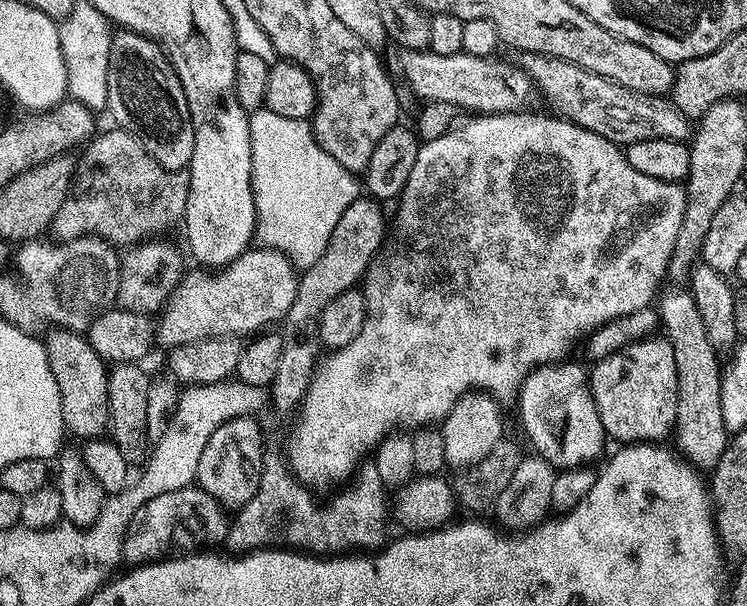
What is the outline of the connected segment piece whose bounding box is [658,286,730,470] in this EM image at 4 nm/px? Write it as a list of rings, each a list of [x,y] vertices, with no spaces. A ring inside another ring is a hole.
[[[672,286],[669,292],[661,291],[658,296],[660,313],[659,327],[674,350],[674,366],[678,370],[678,414],[674,429],[675,447],[681,457],[687,458],[701,470],[715,469],[718,458],[722,458],[722,450],[726,450],[730,433],[726,422],[722,422],[722,360],[718,357],[718,349],[710,342],[706,334],[706,322],[702,322],[702,314],[698,314],[698,306],[692,293],[684,286]]]

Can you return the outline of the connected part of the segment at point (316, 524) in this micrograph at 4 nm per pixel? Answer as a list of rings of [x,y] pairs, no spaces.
[[[265,451],[262,482],[254,498],[250,498],[250,502],[246,502],[238,509],[228,525],[226,544],[233,548],[229,548],[233,553],[254,552],[257,548],[287,548],[309,554],[348,554],[353,550],[376,550],[385,543],[389,535],[387,532],[388,520],[390,524],[390,492],[381,480],[375,463],[361,463],[354,476],[356,484],[349,483],[344,486],[349,488],[342,489],[333,500],[323,504],[322,501],[316,500],[315,494],[311,492],[313,489],[307,483],[304,485],[296,481],[297,473],[290,467],[286,456],[285,460],[280,452]]]

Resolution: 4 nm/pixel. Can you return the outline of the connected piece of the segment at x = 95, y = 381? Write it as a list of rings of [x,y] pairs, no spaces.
[[[63,330],[49,331],[44,340],[44,349],[48,355],[54,380],[62,394],[64,427],[79,438],[100,438],[109,431],[110,398],[108,397],[109,365],[90,346],[87,335]]]

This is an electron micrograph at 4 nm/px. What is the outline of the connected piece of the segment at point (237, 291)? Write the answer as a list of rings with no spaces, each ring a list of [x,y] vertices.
[[[252,246],[249,247],[247,252],[243,252],[237,260],[230,262],[225,268],[221,268],[217,272],[212,270],[196,271],[200,272],[189,271],[187,275],[185,275],[180,285],[176,288],[176,293],[170,297],[167,304],[164,305],[162,311],[159,313],[158,323],[156,324],[156,339],[161,345],[165,344],[165,349],[171,350],[183,344],[193,344],[199,340],[208,340],[211,336],[239,336],[241,338],[248,338],[253,334],[263,333],[265,330],[271,329],[273,326],[279,325],[281,321],[283,321],[284,316],[287,315],[290,308],[294,306],[294,300],[300,286],[300,276],[298,275],[298,269],[294,263],[293,257],[287,256],[285,252],[279,252],[277,248]]]

